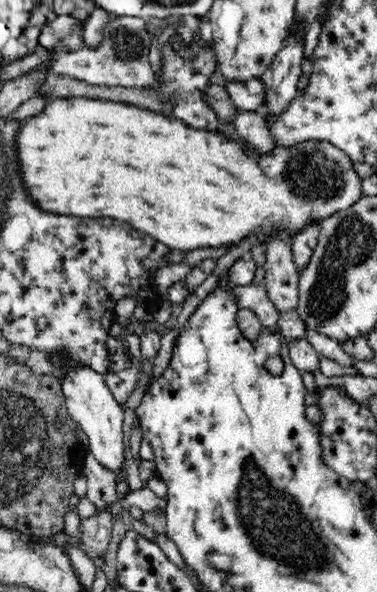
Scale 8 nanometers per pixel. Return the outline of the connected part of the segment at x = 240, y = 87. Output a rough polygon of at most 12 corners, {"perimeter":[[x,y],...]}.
{"perimeter":[[261,79],[223,81],[239,109],[258,112],[266,103]]}

